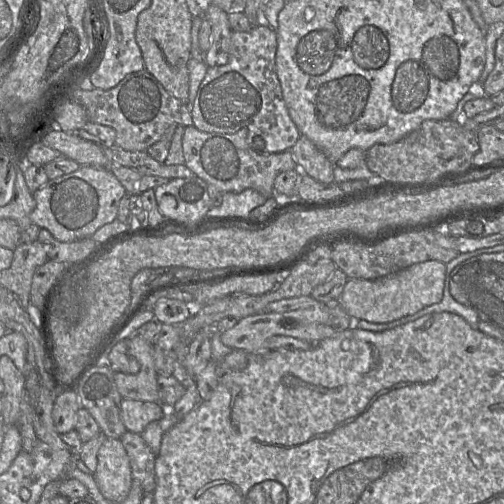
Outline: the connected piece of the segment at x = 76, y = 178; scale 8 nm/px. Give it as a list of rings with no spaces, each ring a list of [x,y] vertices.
[[[80,166],[74,172],[52,180],[48,179],[42,187],[32,193],[36,205],[30,219],[33,224],[47,229],[60,242],[80,240],[91,237],[100,227],[117,219],[119,202],[125,194],[127,194],[127,191],[110,170]]]

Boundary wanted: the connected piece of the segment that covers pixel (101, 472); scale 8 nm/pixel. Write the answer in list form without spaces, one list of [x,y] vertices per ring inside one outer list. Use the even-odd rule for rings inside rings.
[[[106,438],[98,450],[97,468],[92,474],[102,496],[111,502],[123,502],[131,488],[129,458],[119,439]]]

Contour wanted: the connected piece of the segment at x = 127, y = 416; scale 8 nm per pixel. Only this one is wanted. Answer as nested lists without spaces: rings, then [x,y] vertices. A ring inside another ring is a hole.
[[[122,399],[120,418],[127,431],[142,434],[145,427],[161,419],[168,410],[160,403]]]

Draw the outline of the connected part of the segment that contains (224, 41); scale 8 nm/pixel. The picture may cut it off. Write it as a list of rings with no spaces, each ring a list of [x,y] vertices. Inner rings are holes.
[[[209,3],[202,14],[211,24],[211,45],[205,54],[205,64],[208,67],[222,66],[228,63],[230,55],[230,39],[233,32],[228,13],[217,5]]]

